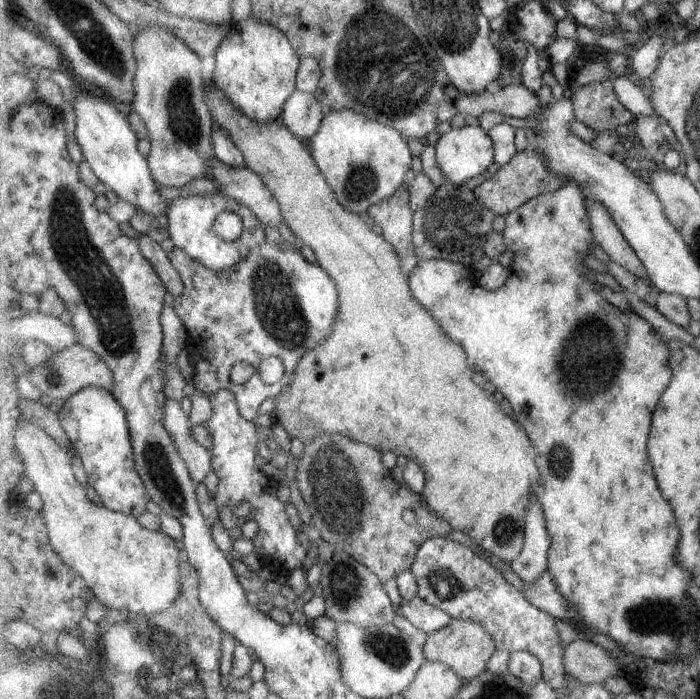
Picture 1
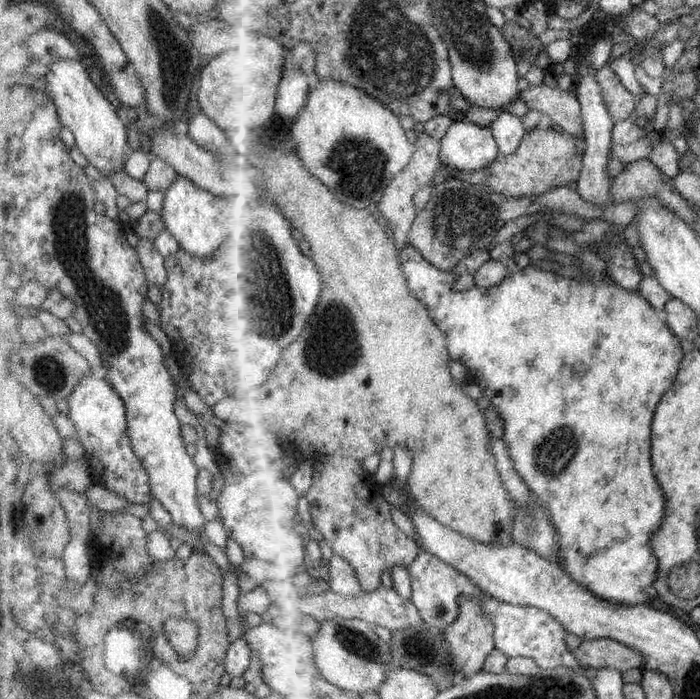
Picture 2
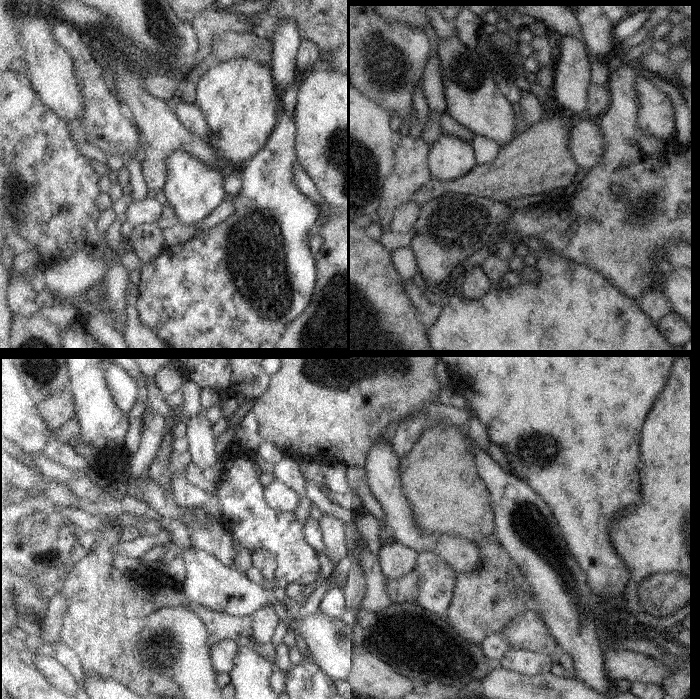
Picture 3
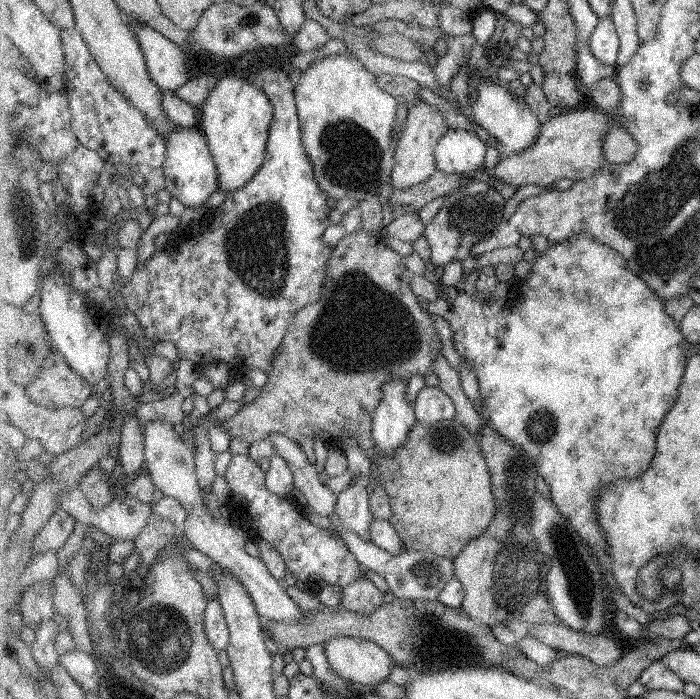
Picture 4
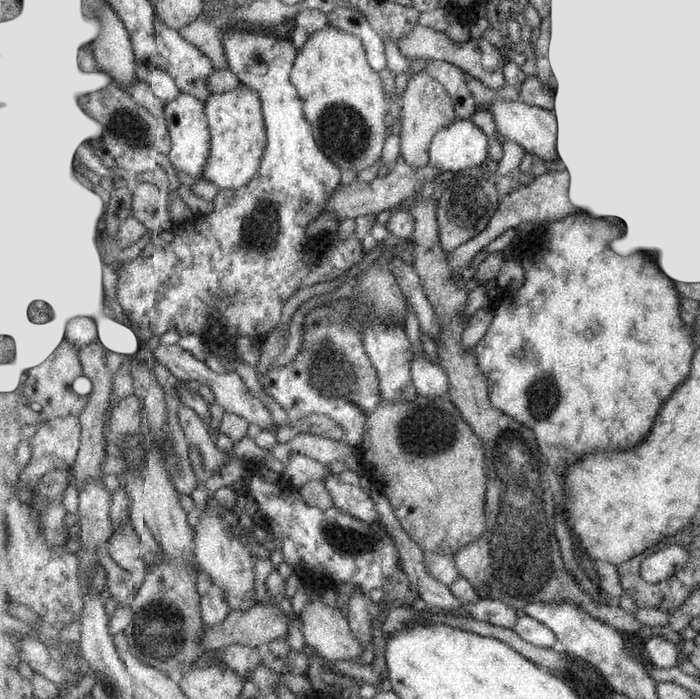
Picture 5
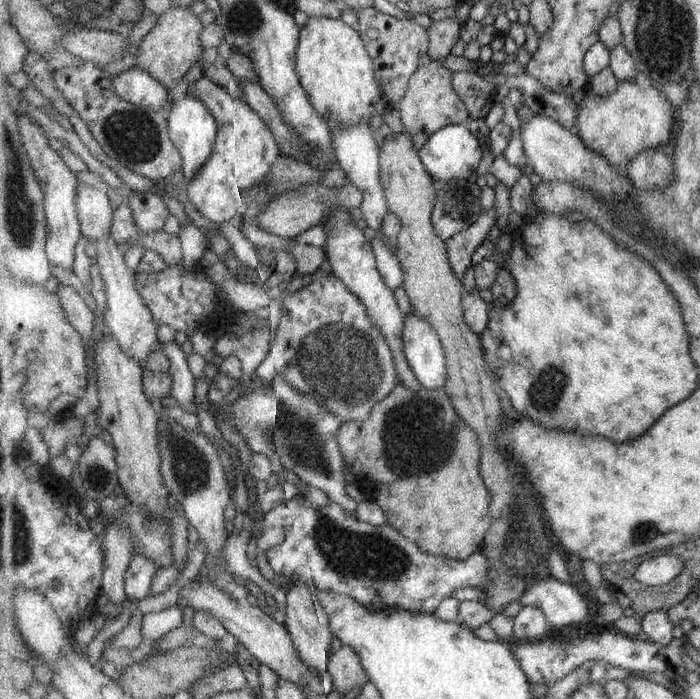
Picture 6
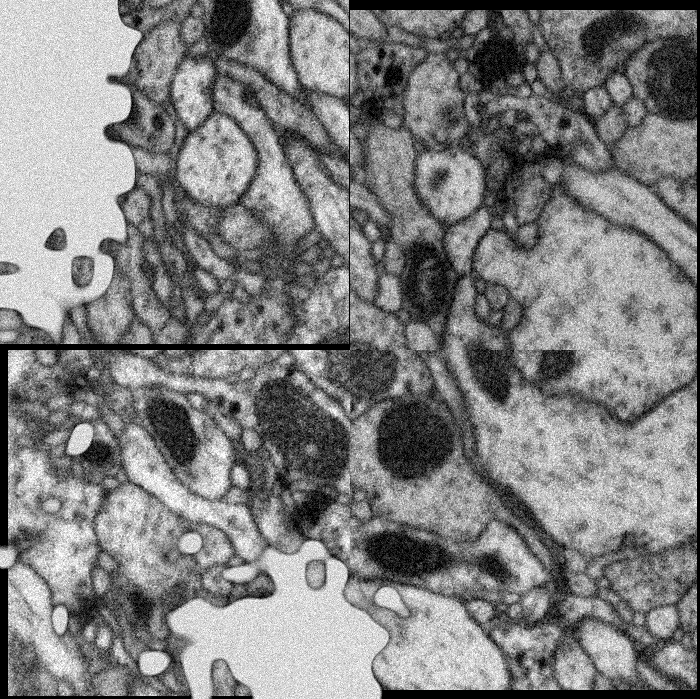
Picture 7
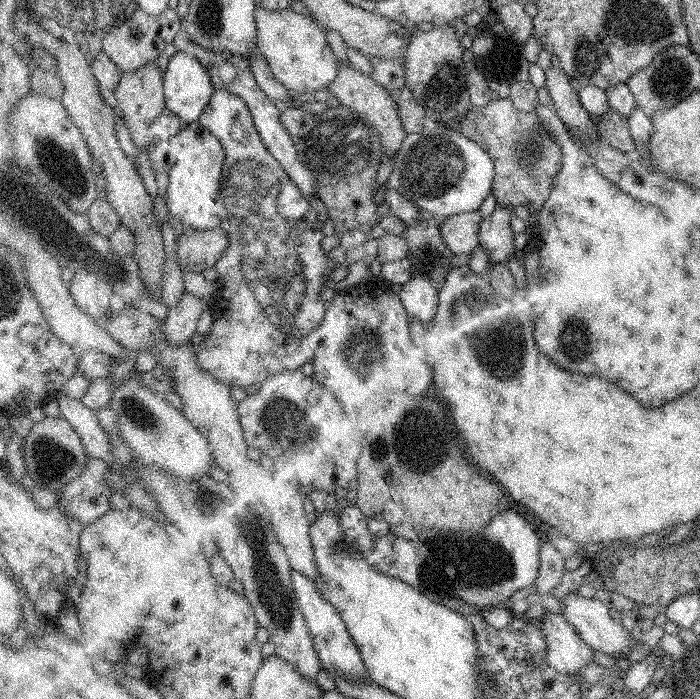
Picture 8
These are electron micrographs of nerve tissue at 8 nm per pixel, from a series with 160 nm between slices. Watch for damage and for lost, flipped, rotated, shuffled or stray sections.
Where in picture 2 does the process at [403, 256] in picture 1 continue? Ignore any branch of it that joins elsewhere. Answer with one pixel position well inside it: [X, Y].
[398, 207]

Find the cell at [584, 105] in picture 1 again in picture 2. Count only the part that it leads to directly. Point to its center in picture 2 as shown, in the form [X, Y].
[621, 103]

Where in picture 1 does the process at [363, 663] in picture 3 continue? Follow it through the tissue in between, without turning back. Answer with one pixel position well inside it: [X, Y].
[435, 683]

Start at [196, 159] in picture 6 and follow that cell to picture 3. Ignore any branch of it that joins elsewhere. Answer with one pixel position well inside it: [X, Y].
[195, 189]

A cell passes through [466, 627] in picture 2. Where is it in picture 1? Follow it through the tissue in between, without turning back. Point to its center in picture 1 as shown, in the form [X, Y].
[466, 645]

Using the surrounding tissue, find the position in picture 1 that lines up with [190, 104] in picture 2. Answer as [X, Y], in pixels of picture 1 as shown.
[197, 103]

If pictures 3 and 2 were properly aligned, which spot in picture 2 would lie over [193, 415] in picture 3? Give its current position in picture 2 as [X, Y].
[193, 413]

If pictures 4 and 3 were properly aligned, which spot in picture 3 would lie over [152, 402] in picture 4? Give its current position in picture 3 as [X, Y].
[153, 411]

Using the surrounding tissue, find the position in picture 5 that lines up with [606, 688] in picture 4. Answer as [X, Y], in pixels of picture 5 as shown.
[606, 678]

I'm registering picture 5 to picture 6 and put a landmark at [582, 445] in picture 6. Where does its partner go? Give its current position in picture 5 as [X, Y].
[581, 439]

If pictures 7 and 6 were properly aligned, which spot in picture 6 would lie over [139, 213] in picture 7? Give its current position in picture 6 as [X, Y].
[143, 233]

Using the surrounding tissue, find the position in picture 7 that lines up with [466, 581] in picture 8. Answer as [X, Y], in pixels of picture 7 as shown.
[461, 578]

